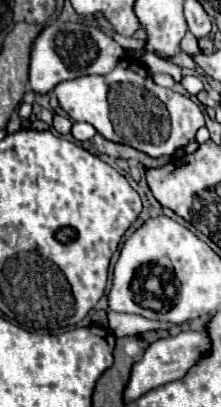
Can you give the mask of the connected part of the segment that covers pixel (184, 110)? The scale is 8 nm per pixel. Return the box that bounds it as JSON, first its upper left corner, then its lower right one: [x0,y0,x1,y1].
[54,58,204,156]

